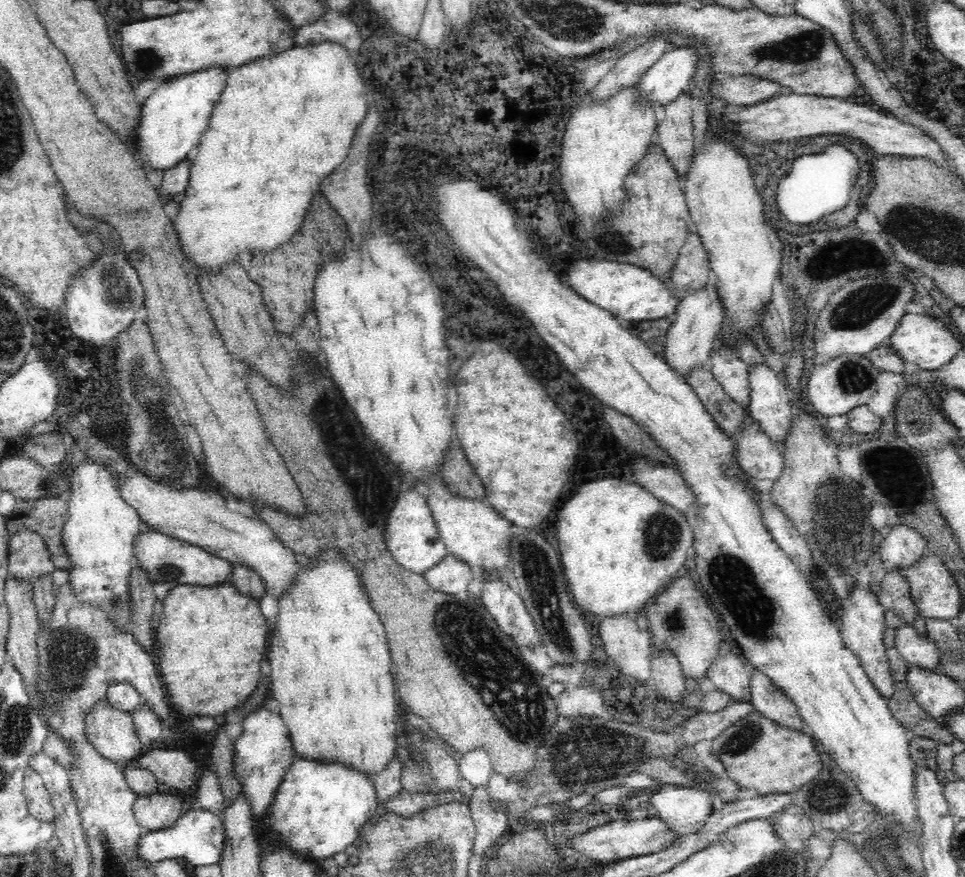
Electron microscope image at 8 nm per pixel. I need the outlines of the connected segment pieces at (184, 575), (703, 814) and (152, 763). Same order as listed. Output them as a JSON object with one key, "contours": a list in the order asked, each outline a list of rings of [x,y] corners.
{"contours":[[[[143,528],[143,533],[139,536],[136,546],[134,545],[133,554],[136,555],[136,560],[148,568],[154,582],[170,584],[173,589],[184,584],[212,589],[214,586],[227,584],[235,571],[232,561],[202,548],[202,545],[178,540],[160,531],[146,528]]],[[[662,784],[658,791],[651,795],[651,802],[656,806],[660,813],[660,818],[664,819],[678,833],[688,834],[698,832],[716,810],[714,798],[710,791],[694,785]]],[[[172,748],[150,750],[138,759],[152,769],[157,783],[164,783],[172,789],[188,792],[200,778],[200,766],[183,751]]]]}

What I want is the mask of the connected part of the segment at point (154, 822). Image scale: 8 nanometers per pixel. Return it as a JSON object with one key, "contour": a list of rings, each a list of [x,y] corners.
{"contour":[[[156,790],[135,798],[133,814],[138,824],[148,830],[168,828],[184,813],[182,804],[172,792]]]}

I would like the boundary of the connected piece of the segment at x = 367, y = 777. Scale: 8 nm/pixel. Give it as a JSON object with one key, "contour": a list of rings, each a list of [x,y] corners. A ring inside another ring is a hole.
{"contour":[[[296,755],[276,792],[272,808],[274,818],[270,825],[274,825],[274,829],[282,833],[282,839],[288,841],[288,845],[298,849],[302,855],[308,855],[319,861],[344,851],[350,843],[356,843],[362,829],[374,819],[377,804],[378,791],[370,771],[339,758],[329,760]]]}

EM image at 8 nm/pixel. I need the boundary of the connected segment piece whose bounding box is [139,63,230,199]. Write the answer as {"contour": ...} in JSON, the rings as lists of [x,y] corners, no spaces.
{"contour":[[[222,63],[202,65],[191,71],[170,75],[148,96],[142,108],[141,148],[145,162],[153,169],[165,170],[160,194],[164,197],[185,192],[196,156],[196,147],[203,140],[210,115],[224,92],[229,67]]]}

